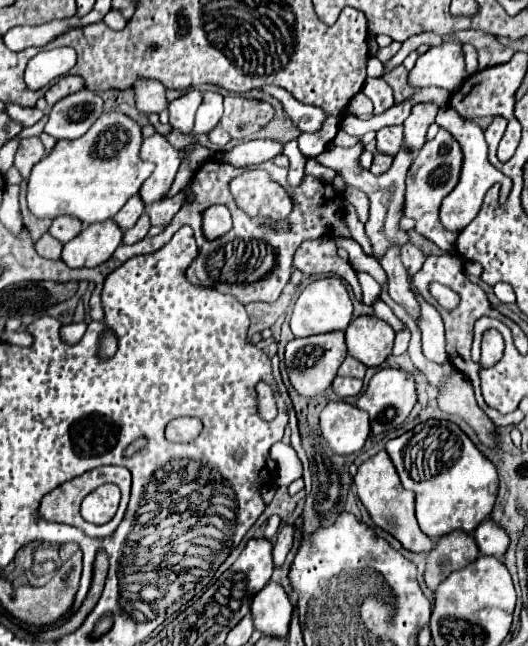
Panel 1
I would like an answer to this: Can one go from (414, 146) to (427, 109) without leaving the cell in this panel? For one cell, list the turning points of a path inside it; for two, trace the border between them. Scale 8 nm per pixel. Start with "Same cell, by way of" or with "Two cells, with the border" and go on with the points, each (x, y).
Same cell, by way of (417, 128)

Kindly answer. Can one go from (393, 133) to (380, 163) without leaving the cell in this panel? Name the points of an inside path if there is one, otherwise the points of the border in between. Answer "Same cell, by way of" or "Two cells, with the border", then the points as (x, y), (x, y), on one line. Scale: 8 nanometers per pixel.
Two cells, with the border (377, 153), (388, 154), (389, 156), (395, 158)

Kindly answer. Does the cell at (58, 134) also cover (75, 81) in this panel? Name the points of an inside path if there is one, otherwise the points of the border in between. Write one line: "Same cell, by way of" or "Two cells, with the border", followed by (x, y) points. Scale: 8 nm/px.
Two cells, with the border (48, 110), (50, 110), (55, 104), (57, 104), (59, 100), (65, 98), (65, 96), (69, 96), (69, 94), (85, 89)

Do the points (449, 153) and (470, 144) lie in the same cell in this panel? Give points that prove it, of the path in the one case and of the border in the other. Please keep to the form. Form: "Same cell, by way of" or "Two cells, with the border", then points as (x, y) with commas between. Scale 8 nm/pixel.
Two cells, with the border (441, 128), (450, 132), (451, 136), (460, 144), (463, 153), (463, 163), (457, 185), (450, 194), (445, 196), (440, 207)

